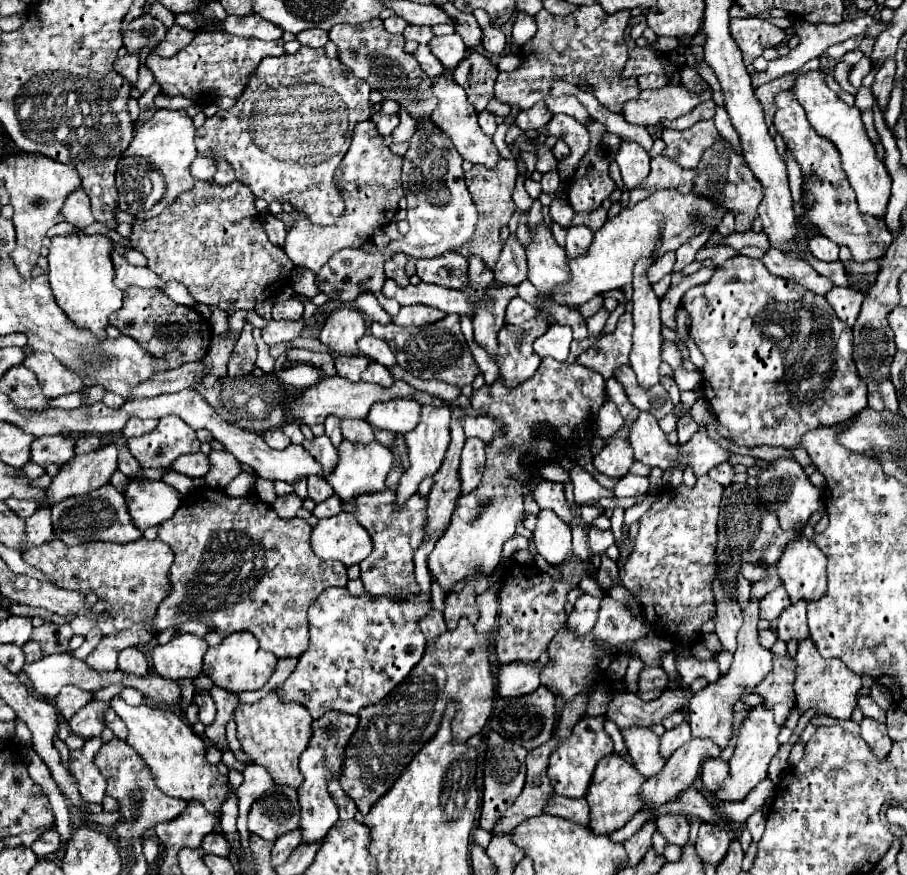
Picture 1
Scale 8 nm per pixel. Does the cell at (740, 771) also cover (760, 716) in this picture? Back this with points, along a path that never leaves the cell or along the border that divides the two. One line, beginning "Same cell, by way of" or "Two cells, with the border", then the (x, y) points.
Same cell, by way of (755, 743)

